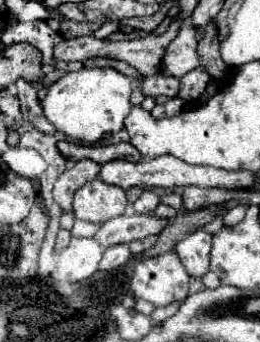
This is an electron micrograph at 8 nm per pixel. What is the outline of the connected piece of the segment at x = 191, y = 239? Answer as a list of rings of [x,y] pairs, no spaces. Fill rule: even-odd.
[[[197,230],[189,234],[175,246],[185,270],[189,276],[205,276],[209,272],[209,250],[211,250],[211,236],[205,230]]]

